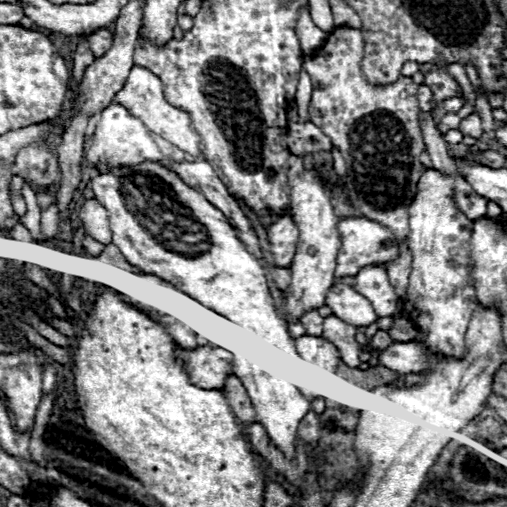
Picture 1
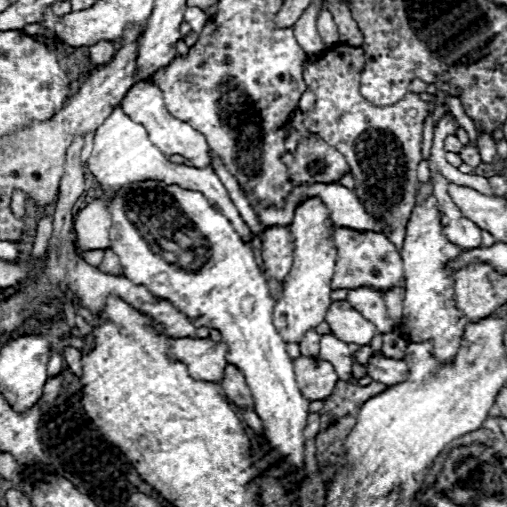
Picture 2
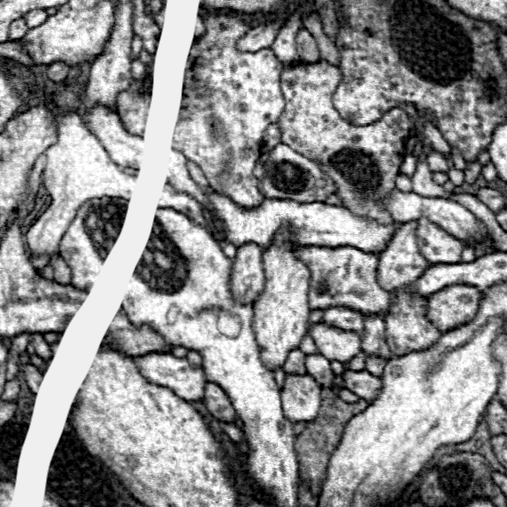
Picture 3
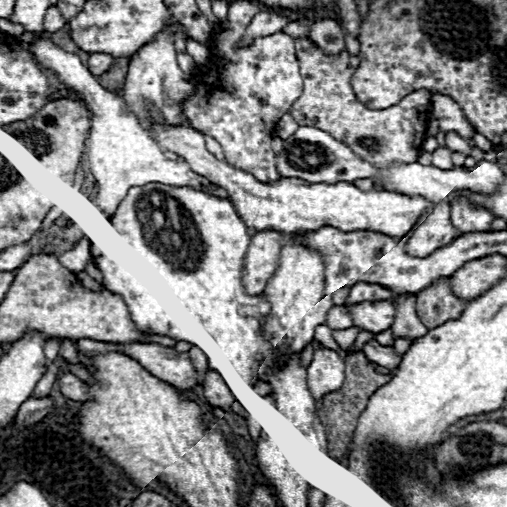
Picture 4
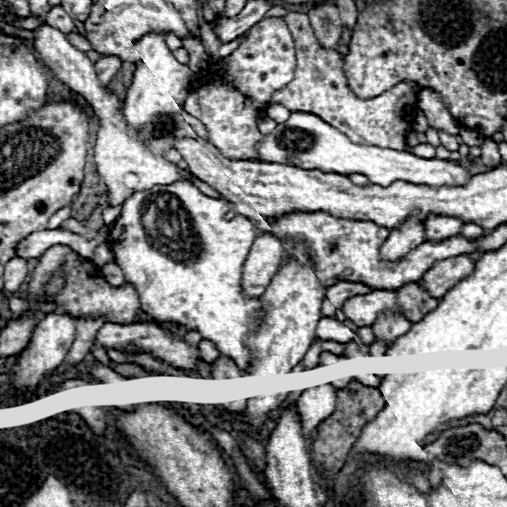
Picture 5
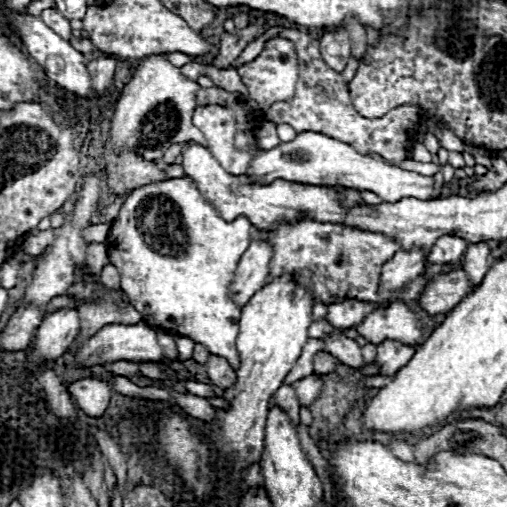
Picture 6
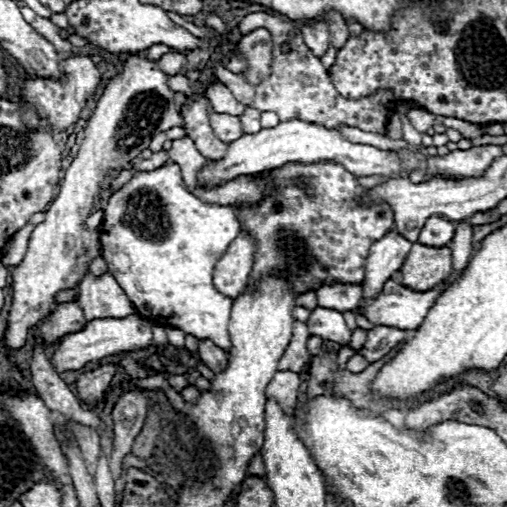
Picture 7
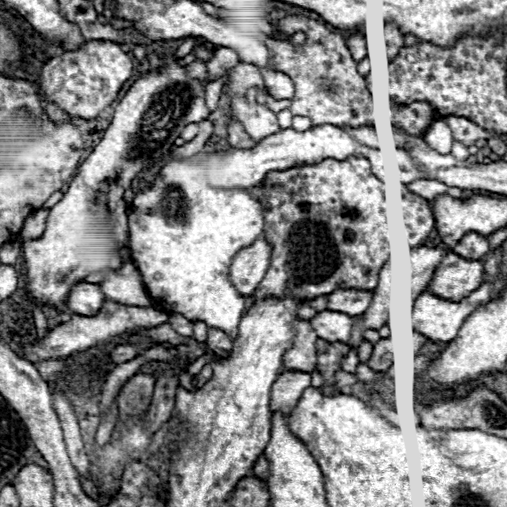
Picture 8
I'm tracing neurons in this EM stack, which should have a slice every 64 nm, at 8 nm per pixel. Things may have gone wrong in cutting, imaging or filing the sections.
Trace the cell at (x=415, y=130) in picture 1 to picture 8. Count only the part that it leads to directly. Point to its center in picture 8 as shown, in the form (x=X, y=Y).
(x=328, y=90)

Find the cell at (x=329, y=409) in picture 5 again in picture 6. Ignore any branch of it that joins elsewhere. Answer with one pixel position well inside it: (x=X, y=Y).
(x=307, y=390)

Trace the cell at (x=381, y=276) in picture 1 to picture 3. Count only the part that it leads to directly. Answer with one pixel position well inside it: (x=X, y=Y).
(x=348, y=320)

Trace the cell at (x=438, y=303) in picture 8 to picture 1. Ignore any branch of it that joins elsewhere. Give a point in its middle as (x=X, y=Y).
(x=349, y=306)

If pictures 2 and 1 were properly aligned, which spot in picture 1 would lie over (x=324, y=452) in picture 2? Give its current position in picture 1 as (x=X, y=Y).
(x=323, y=454)

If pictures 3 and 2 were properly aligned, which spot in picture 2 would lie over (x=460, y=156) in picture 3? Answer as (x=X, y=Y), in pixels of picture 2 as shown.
(x=476, y=140)

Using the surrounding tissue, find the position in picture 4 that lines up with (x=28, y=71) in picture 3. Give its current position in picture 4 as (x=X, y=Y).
(x=66, y=58)

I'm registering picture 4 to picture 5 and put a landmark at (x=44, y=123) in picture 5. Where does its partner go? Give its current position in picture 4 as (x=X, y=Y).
(x=38, y=122)

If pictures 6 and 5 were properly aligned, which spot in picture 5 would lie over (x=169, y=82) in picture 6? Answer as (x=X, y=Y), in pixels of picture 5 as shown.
(x=162, y=69)

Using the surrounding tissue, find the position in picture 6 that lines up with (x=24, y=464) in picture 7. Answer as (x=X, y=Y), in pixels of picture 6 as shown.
(x=24, y=467)

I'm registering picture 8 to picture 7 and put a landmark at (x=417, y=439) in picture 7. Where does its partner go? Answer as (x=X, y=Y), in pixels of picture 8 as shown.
(x=434, y=448)

